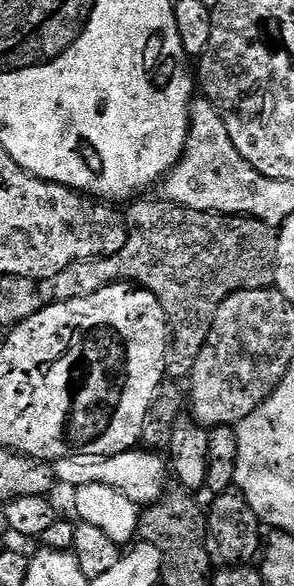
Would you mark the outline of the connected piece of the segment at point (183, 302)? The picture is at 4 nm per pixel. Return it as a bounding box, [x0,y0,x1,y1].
[52,200,278,380]

